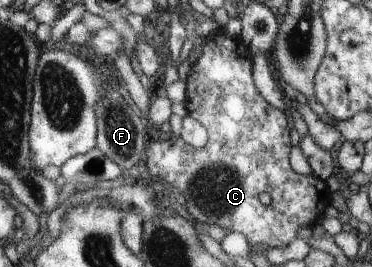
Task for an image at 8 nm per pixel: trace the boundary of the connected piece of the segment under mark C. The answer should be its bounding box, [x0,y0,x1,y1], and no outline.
[145,28,331,249]

